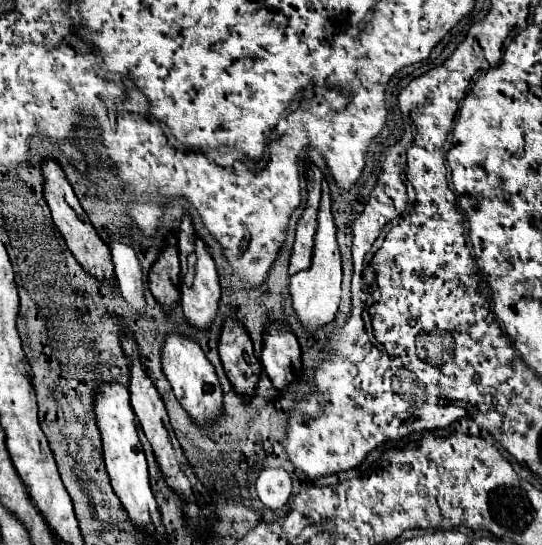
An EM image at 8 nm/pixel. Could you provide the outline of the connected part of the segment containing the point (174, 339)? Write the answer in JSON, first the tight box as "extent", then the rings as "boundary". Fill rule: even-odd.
{"extent":[163,331,221,425],"boundary":[[[171,331],[165,335],[163,341],[163,373],[167,377],[167,381],[173,387],[175,397],[179,399],[179,403],[187,409],[187,413],[191,413],[191,417],[195,417],[195,421],[199,425],[203,425],[203,421],[207,421],[207,417],[215,417],[215,413],[221,413],[221,385],[217,379],[217,373],[213,369],[213,365],[207,361],[205,353],[201,351],[199,343],[187,335],[183,335],[181,331]]]}

